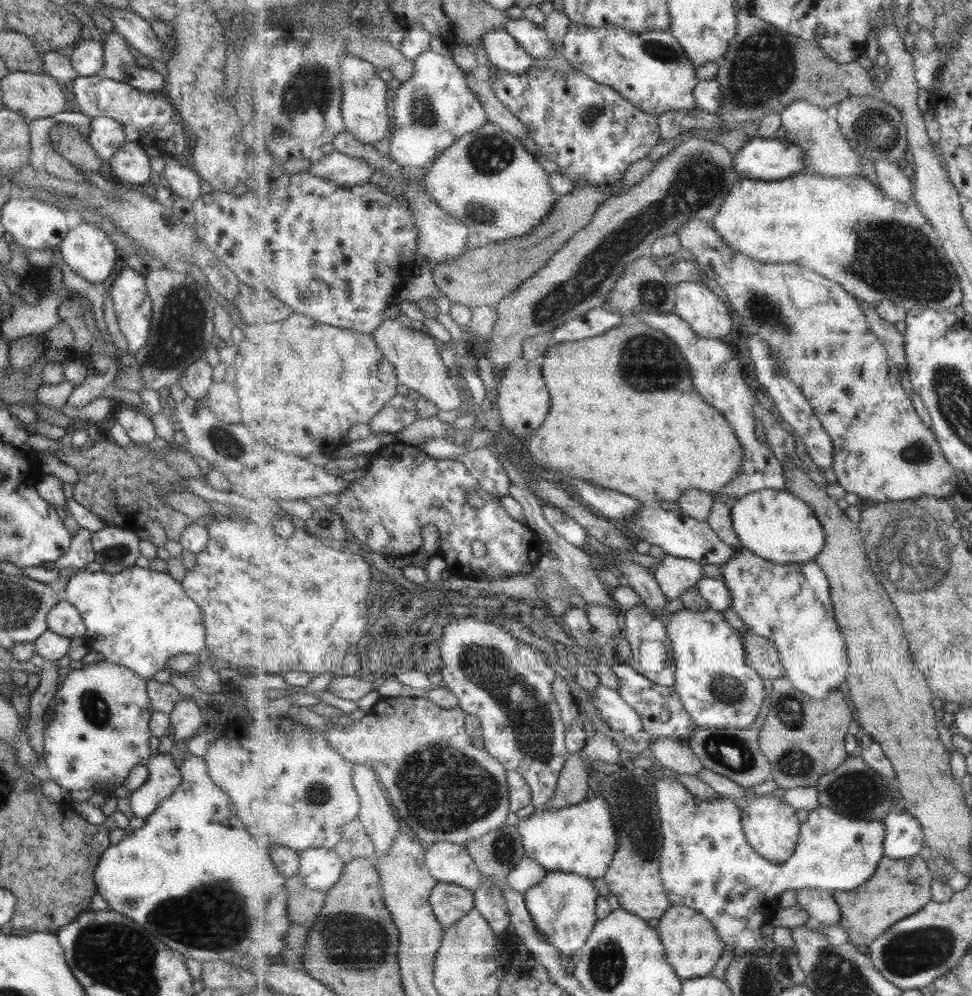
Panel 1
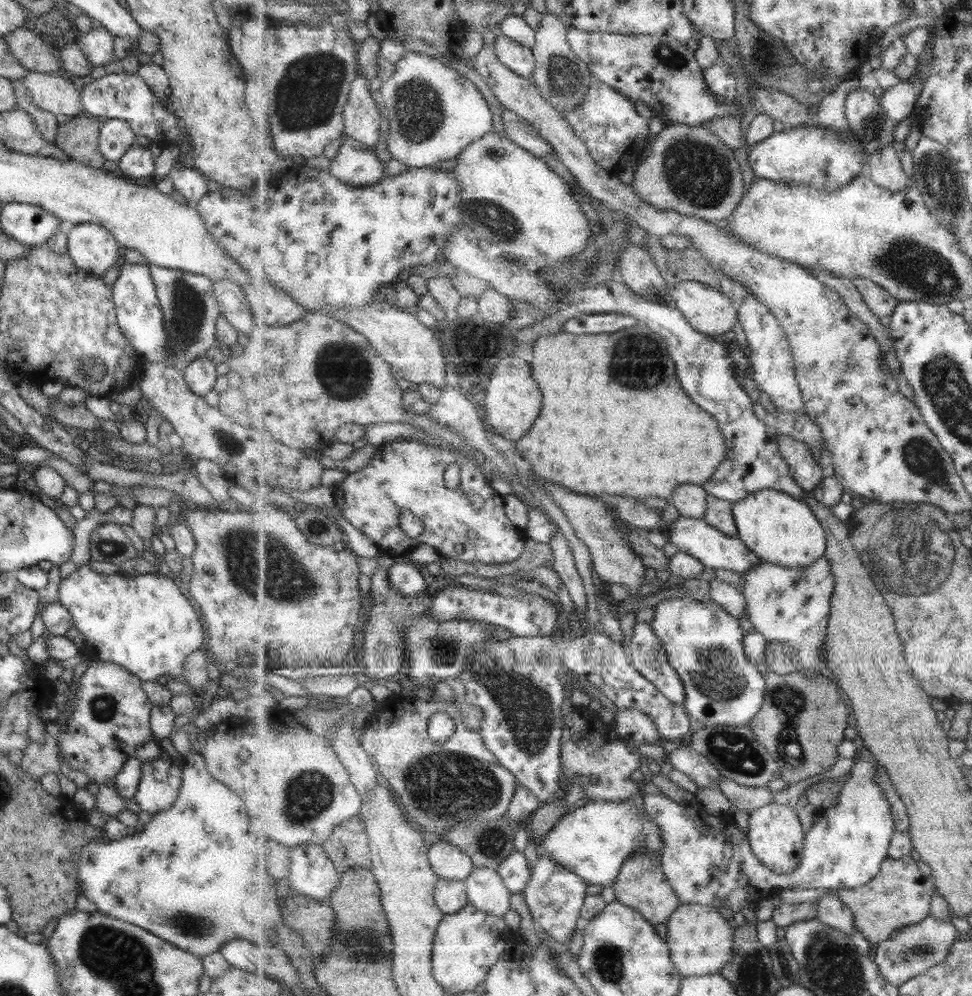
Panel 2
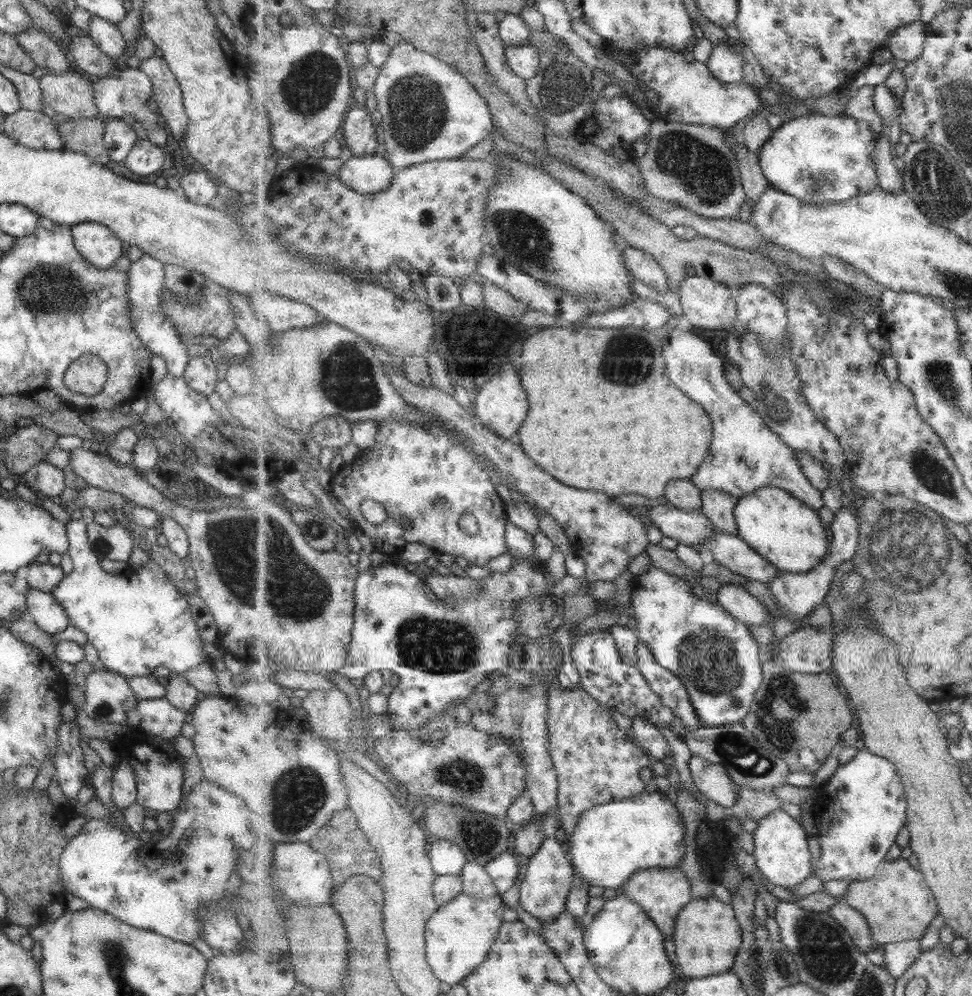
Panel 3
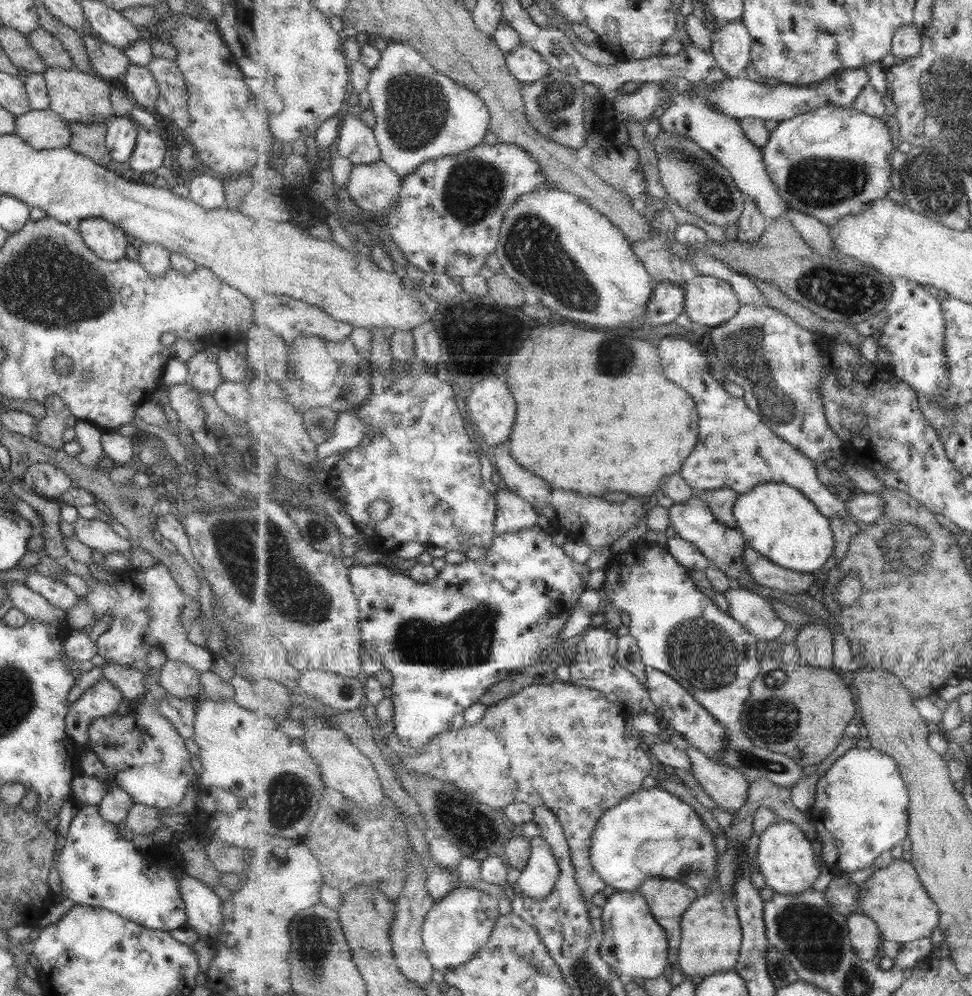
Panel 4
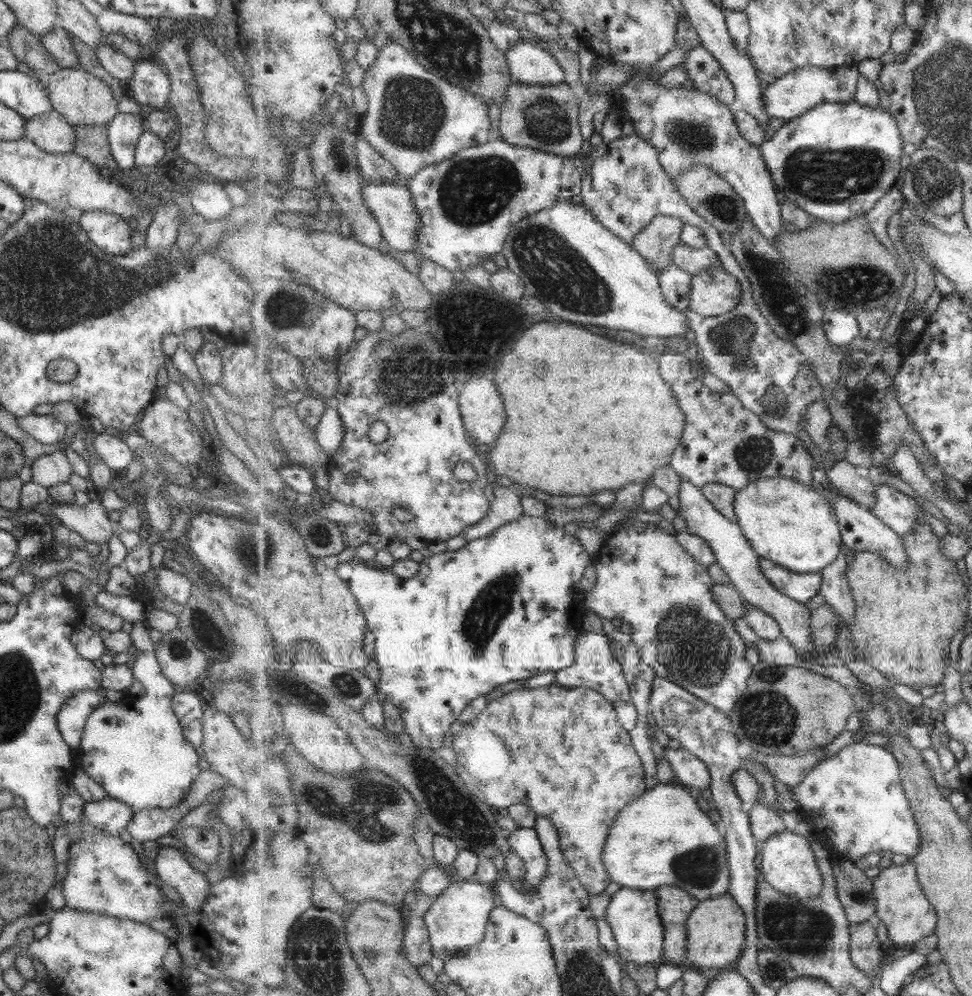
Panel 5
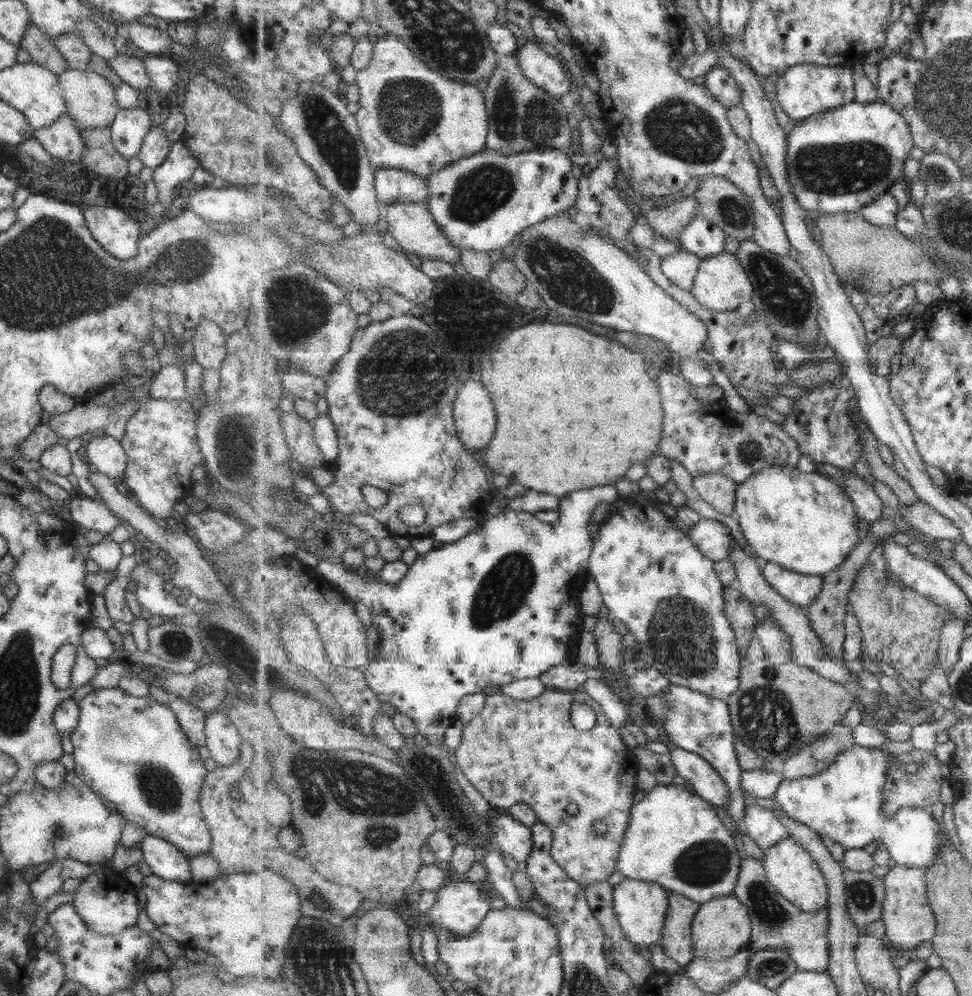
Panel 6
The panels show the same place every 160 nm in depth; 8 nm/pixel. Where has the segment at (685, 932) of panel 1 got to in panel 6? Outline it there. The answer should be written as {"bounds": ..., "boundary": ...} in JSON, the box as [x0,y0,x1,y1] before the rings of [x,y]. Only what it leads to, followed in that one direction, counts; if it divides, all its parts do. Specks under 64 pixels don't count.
{"bounds":[692,894,751,959],"boundary":[[[734,894],[717,897],[702,903],[692,925],[695,957],[719,959],[733,958],[751,941],[750,911]]]}

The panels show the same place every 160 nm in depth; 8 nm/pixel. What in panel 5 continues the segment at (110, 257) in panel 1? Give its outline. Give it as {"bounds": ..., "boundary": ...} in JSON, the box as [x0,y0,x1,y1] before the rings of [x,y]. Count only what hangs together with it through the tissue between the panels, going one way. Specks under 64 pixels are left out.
{"bounds":[78,211,131,256],"boundary":[[[105,211],[83,212],[78,220],[81,230],[96,248],[113,256],[129,254],[131,229],[128,221]]]}

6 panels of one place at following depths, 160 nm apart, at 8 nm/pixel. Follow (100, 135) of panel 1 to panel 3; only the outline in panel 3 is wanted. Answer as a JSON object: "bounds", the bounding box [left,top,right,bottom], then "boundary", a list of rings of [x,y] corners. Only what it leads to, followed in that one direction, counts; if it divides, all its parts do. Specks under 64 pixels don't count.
{"bounds":[104,119,136,166],"boundary":[[[116,119],[104,126],[104,147],[108,150],[110,161],[119,166],[136,140],[135,132],[126,120]]]}

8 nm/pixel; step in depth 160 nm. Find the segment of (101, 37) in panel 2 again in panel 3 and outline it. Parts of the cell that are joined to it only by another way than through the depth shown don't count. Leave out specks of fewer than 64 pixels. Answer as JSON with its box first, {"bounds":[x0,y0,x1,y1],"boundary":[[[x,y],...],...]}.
{"bounds":[87,16,125,59],"boundary":[[[90,16],[88,28],[87,36],[107,57],[115,59],[123,54],[125,42],[116,25],[101,18]]]}

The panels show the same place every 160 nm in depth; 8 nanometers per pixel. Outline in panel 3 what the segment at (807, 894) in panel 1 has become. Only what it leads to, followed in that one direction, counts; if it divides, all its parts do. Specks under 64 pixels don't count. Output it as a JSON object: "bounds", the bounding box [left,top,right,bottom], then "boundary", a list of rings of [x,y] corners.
{"bounds":[829,901,875,954],"boundary":[[[842,901],[836,904],[829,913],[836,922],[845,927],[847,933],[854,939],[855,944],[863,953],[867,954],[875,948],[873,935],[862,912],[846,901]]]}

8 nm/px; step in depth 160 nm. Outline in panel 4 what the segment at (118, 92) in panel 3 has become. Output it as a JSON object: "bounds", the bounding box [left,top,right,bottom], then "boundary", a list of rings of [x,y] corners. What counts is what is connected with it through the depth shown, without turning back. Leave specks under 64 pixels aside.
{"bounds":[120,64,159,111],"boundary":[[[129,64],[120,79],[135,105],[150,111],[154,110],[159,94],[158,84],[146,67]]]}

